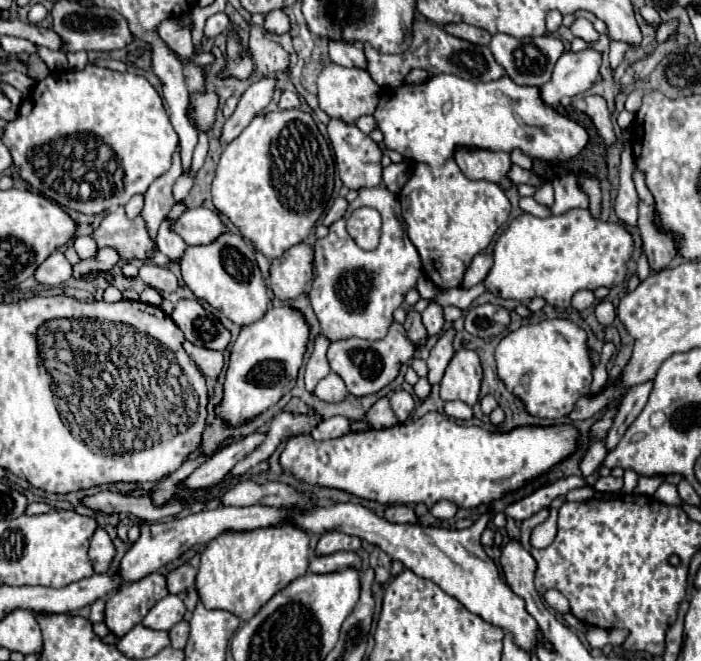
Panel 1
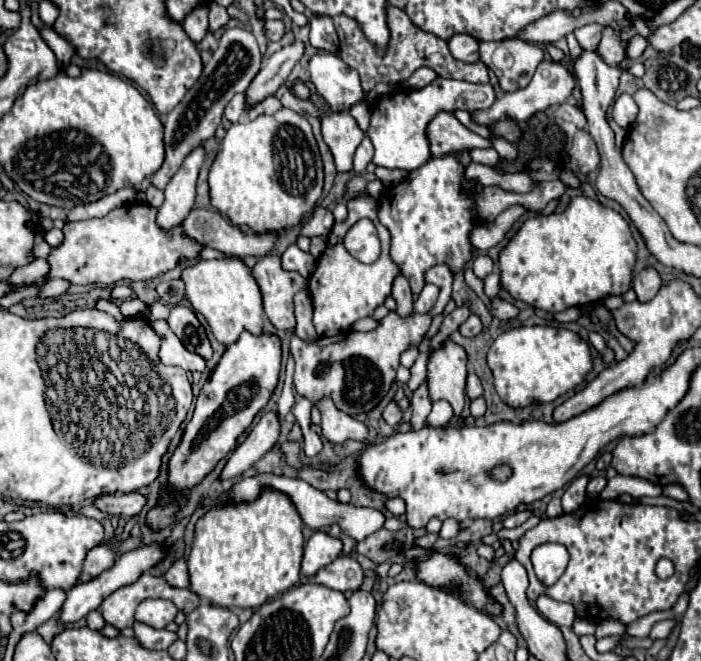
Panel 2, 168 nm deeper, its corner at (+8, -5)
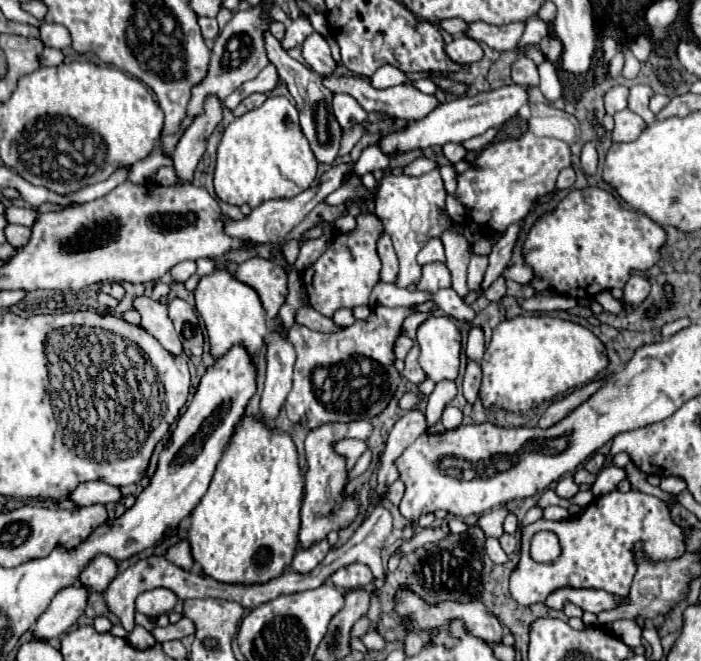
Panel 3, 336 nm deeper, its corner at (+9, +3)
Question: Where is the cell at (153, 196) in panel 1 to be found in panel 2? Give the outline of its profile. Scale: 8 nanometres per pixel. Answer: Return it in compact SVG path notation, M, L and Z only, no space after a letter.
M239 26L227 28L223 32L223 36L219 38L219 48L213 52L211 60L205 64L201 78L185 94L185 98L167 114L167 120L165 120L165 162L151 176L153 186L163 190L165 184L173 178L173 174L181 166L181 162L185 160L185 156L215 134L217 126L221 124L221 116L223 116L227 102L235 94L245 92L249 88L249 84L255 78L255 74L259 72L259 68L261 68L261 52L259 52L259 46L257 46L253 32L239 28Z

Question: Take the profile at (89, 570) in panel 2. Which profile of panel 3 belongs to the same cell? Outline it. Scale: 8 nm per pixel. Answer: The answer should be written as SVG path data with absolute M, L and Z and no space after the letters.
M106 554L94 556L90 564L80 572L80 582L92 588L94 592L102 592L118 574L118 562Z

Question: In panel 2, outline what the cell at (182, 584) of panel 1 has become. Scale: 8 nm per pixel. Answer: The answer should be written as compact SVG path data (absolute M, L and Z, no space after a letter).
M181 558L177 562L173 562L173 566L167 570L165 574L165 580L171 584L171 586L177 586L177 588L187 588L189 586L189 574L187 574L187 562Z

